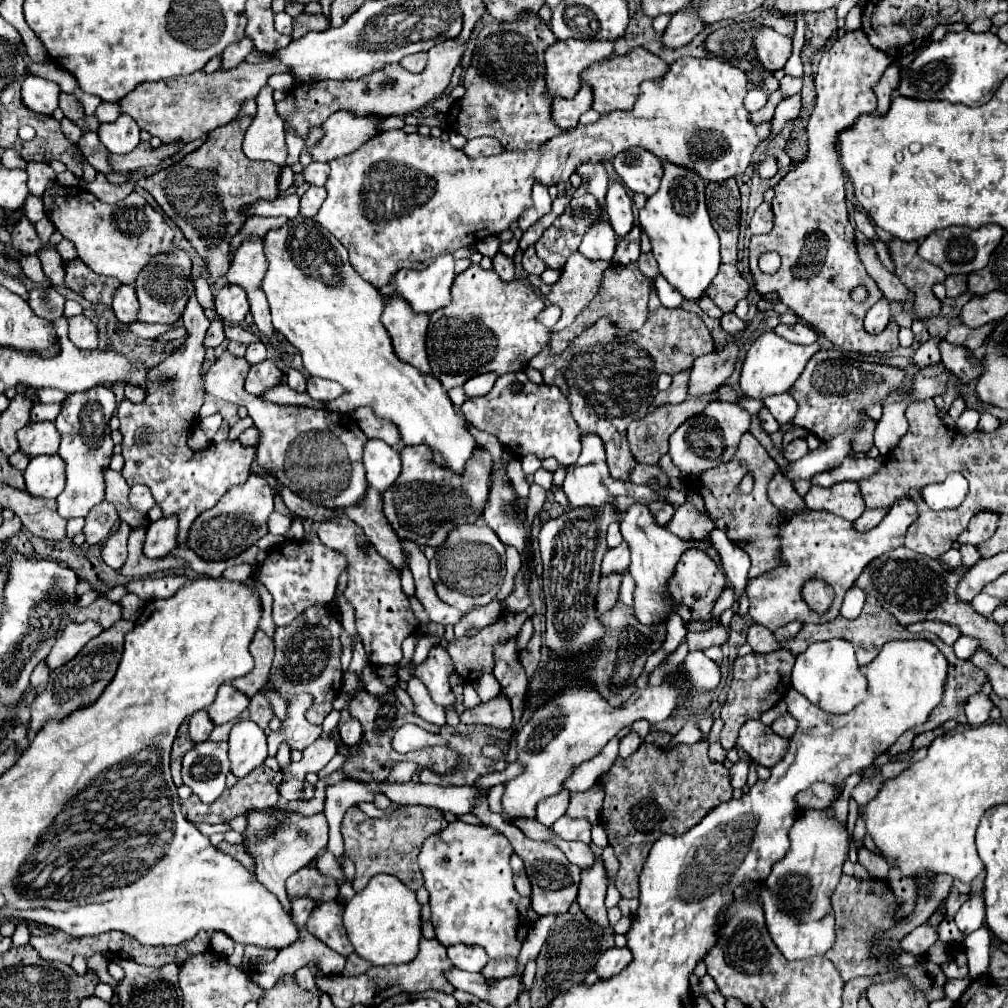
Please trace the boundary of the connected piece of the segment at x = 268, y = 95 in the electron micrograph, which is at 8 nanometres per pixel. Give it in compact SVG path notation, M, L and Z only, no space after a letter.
M270 86L262 88L256 104L258 112L244 136L244 154L250 160L268 160L274 164L286 164L284 120L278 116Z

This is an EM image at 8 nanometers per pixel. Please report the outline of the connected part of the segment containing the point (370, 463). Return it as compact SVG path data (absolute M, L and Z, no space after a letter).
M368 440L364 446L364 468L368 484L384 492L400 476L400 454L382 440Z

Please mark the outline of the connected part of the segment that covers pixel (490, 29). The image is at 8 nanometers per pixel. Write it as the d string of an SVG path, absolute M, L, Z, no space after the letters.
M532 14L520 16L518 22L502 22L502 24L488 24L482 28L482 32L476 38L476 50L470 68L464 74L464 88L466 94L454 102L454 106L446 114L446 124L452 128L452 132L462 134L466 140L472 140L476 136L492 136L496 138L504 150L538 150L546 140L558 136L562 128L556 128L556 124L550 120L550 104L552 98L546 96L546 84L544 84L544 52L550 44L556 42L556 36L550 32L550 28Z

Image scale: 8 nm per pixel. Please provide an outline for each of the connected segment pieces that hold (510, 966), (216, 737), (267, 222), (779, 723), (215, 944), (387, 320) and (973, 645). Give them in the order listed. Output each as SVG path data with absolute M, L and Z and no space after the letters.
M490 960L486 968L482 968L482 976L486 980L502 980L512 976L516 970L516 960Z
M226 722L226 724L222 724L222 726L216 726L216 728L212 730L212 734L210 734L210 740L212 740L212 742L224 742L224 740L228 740L228 732L230 732L232 724L234 724L234 722Z
M260 216L248 218L244 222L244 226L242 226L242 232L238 232L238 236L234 236L234 240L232 240L230 258L236 254L236 248L240 248L246 238L250 238L250 236L264 236L268 230L278 230L286 222L288 222L286 218L260 218Z
M784 714L782 718L778 718L778 720L772 724L772 730L774 730L778 736L790 740L790 738L794 736L794 732L796 732L796 726L798 726L798 722L796 722L790 714Z
M214 932L210 936L210 942L212 942L212 948L214 948L216 954L230 956L234 952L234 940L230 936L226 936L224 932Z
M392 296L384 308L382 324L388 328L396 356L408 364L416 364L422 374L430 374L426 356L428 314L414 314L404 298Z
M960 636L954 644L954 654L960 660L970 660L970 656L974 656L976 650L982 650L982 646L978 644L978 640L968 638L968 636Z

